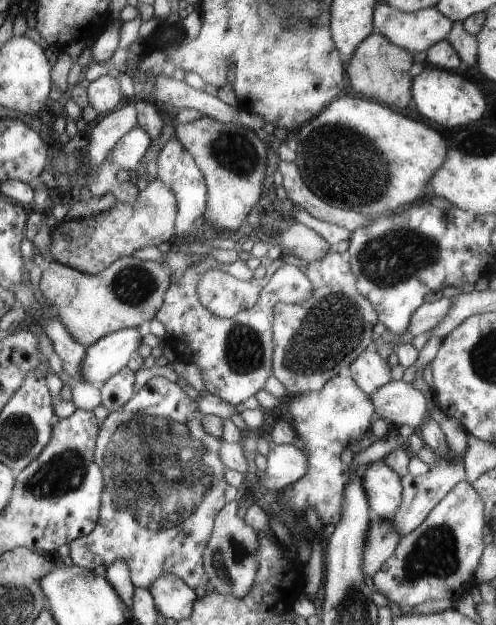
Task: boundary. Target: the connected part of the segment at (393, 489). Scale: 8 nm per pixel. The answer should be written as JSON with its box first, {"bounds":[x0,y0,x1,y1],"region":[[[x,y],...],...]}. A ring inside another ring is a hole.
{"bounds":[362,459,404,523],"region":[[[383,459],[366,466],[362,475],[362,485],[368,495],[374,523],[390,521],[401,507],[404,489],[401,477]]]}

